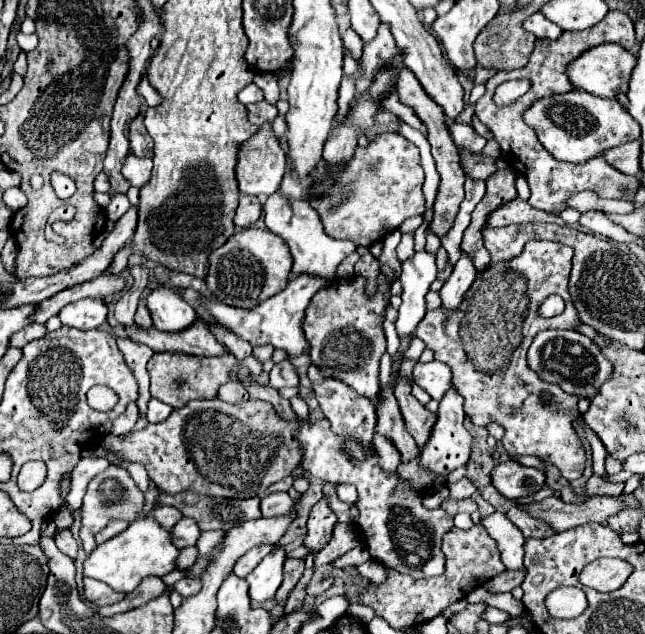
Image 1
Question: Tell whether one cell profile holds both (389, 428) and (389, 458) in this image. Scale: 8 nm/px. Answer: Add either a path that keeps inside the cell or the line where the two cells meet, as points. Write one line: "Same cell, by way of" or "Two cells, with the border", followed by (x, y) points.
Two cells, with the border (375, 433), (380, 434), (380, 436), (383, 436), (384, 438), (387, 438), (396, 447), (396, 450), (399, 450), (401, 456), (401, 463)

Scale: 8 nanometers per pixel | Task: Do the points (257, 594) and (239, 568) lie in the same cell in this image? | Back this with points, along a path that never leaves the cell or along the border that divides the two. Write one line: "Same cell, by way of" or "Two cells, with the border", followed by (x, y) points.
Two cells, with the border (246, 579), (248, 574), (251, 574), (252, 570), (255, 570), (256, 566), (277, 547)

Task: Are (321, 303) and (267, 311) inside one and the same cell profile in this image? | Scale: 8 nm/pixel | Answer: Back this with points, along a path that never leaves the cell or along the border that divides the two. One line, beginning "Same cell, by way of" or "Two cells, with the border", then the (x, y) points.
Two cells, with the border (308, 350), (309, 344), (303, 331), (305, 311), (314, 294), (327, 285), (328, 282)

